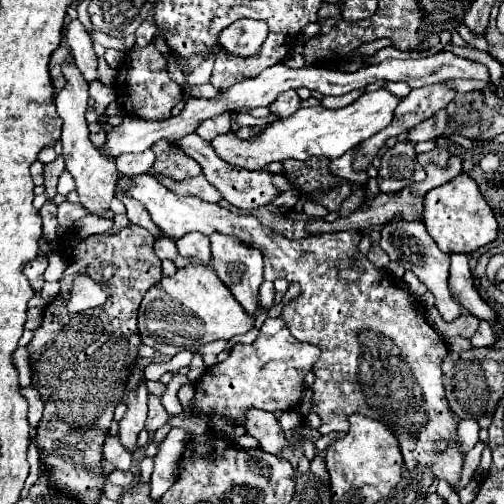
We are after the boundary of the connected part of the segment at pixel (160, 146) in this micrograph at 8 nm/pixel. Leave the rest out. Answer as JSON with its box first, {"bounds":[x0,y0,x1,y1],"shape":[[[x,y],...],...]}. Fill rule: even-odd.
{"bounds":[151,141,203,181],"shape":[[[157,141],[151,149],[155,153],[155,163],[151,169],[155,173],[161,173],[175,181],[183,181],[187,177],[195,177],[203,173],[201,165],[197,165],[193,157],[187,157],[177,145],[169,141]]]}

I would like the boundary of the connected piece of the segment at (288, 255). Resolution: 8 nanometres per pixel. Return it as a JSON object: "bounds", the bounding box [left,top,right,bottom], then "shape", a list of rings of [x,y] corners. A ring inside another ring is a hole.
{"bounds":[125,173,465,487],"shape":[[[143,173],[131,179],[131,189],[125,189],[127,197],[133,197],[141,201],[151,219],[157,223],[157,227],[173,237],[179,239],[191,231],[199,231],[203,235],[211,235],[213,231],[229,233],[245,241],[247,245],[259,249],[263,253],[265,261],[265,279],[275,281],[285,275],[287,281],[299,281],[301,283],[301,295],[293,299],[289,305],[283,307],[281,317],[285,319],[291,335],[299,341],[313,343],[321,349],[321,357],[313,365],[315,383],[313,393],[317,401],[317,413],[321,415],[323,423],[319,427],[319,433],[331,433],[331,431],[347,431],[349,421],[347,417],[353,413],[367,415],[371,419],[383,421],[393,435],[397,437],[401,445],[401,453],[405,459],[405,469],[415,471],[419,465],[429,469],[435,475],[435,481],[447,481],[451,487],[455,487],[461,479],[465,455],[459,451],[461,443],[457,439],[457,417],[449,407],[449,401],[445,397],[445,385],[443,385],[443,371],[441,363],[445,355],[449,353],[443,337],[427,323],[425,309],[421,301],[395,287],[395,283],[385,275],[385,271],[373,267],[367,257],[363,257],[357,251],[357,245],[361,241],[359,231],[337,231],[337,233],[317,233],[309,235],[297,241],[283,239],[281,235],[275,235],[271,229],[265,229],[259,225],[257,217],[253,215],[237,215],[231,213],[225,207],[219,207],[217,203],[203,201],[195,195],[177,195],[171,189],[167,189],[155,175]],[[447,441],[447,451],[437,451],[437,443]]]}

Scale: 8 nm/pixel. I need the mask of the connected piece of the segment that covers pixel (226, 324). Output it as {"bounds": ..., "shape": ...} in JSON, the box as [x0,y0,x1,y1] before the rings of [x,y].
{"bounds":[139,263,263,357],"shape":[[[191,263],[179,269],[173,277],[163,277],[143,297],[139,307],[139,335],[143,345],[155,347],[159,353],[173,357],[183,349],[197,351],[217,339],[231,339],[253,329],[255,317],[263,311],[257,305],[255,315],[249,315],[233,297],[229,287],[221,283],[213,267]]]}

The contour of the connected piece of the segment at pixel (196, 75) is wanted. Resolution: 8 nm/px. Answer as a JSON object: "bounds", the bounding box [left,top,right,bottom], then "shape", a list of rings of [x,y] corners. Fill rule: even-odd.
{"bounds":[186,56,215,86],"shape":[[[210,56],[206,61],[194,68],[189,75],[186,75],[187,83],[190,86],[210,83],[214,60],[215,56]]]}

